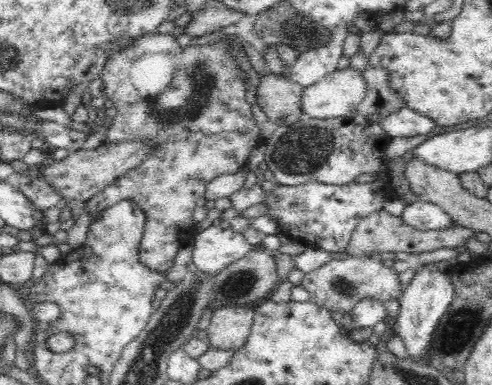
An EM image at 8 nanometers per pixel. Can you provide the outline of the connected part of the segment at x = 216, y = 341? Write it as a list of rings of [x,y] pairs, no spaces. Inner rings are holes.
[[[241,305],[214,307],[206,329],[211,348],[234,351],[247,342],[254,321],[254,307]]]

